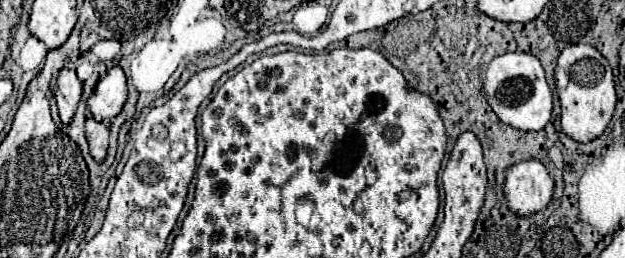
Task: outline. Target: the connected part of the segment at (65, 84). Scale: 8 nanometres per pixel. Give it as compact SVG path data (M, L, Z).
M65 67L59 73L57 91L55 91L55 99L57 99L57 107L59 107L59 115L63 123L69 123L73 119L77 103L81 99L81 89L83 89L83 83L77 79L75 69Z

